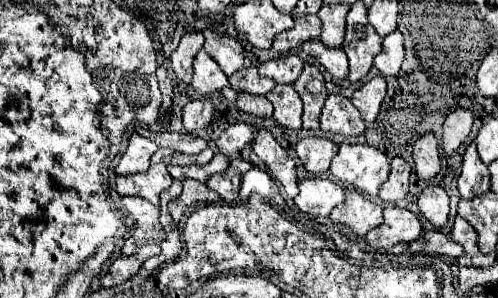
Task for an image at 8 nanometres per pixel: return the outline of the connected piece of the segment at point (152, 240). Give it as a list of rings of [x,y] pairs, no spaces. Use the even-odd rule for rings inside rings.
[[[123,197],[121,201],[127,209],[125,216],[130,217],[134,226],[131,234],[123,241],[120,240],[121,245],[118,242],[116,252],[121,254],[116,254],[113,258],[129,257],[137,253],[144,245],[157,244],[160,247],[161,241],[165,239],[165,233],[159,223],[159,207],[151,205],[149,201],[139,199],[139,197]]]

